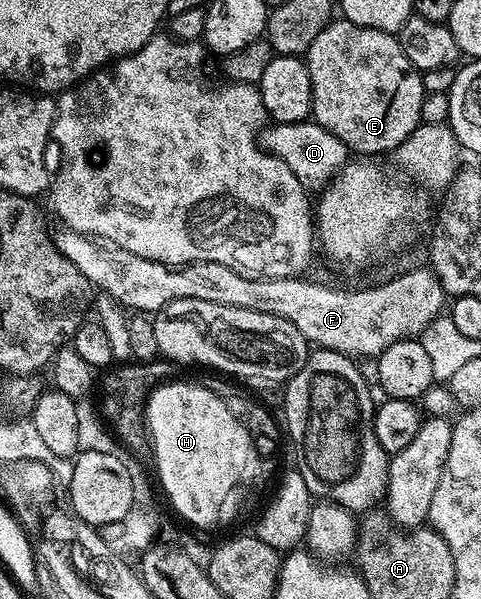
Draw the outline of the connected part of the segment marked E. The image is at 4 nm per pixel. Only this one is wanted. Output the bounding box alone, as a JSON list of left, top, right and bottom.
[306,19,424,155]

